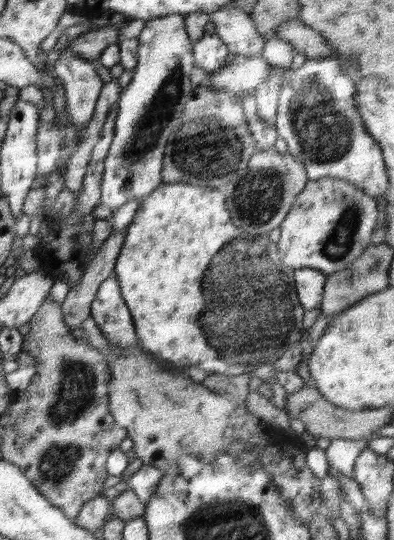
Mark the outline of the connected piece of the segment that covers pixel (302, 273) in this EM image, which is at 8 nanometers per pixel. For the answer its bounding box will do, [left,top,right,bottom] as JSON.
[294,268,326,310]

